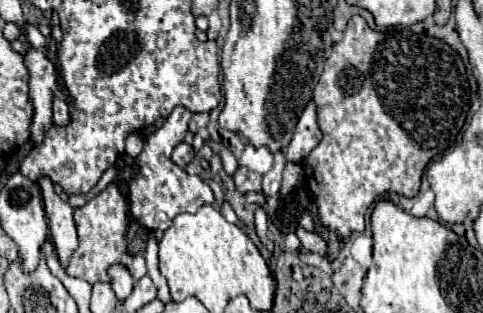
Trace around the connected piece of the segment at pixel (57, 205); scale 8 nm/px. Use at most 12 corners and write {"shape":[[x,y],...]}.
{"shape":[[38,178],[50,240],[66,270],[78,248],[74,208]]}

